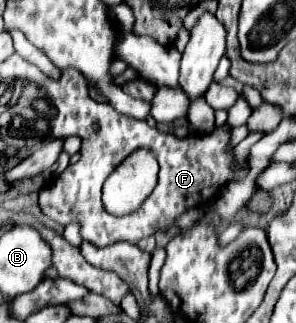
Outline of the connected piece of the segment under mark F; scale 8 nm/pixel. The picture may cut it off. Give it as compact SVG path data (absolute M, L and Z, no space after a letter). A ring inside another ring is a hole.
M33 68L29 80L35 80L47 92L47 100L51 102L51 110L55 114L51 116L51 120L47 120L47 126L53 126L53 136L79 136L83 140L81 160L63 170L63 176L59 174L45 188L41 188L39 206L61 226L79 224L81 238L95 246L115 244L119 240L137 244L139 240L159 230L167 232L171 226L175 226L175 220L185 210L209 202L229 182L237 182L249 174L249 158L243 162L243 166L237 166L231 148L229 124L217 126L211 134L193 132L185 138L179 138L173 134L161 134L145 120L123 116L115 112L109 104L99 104L97 100L93 100L89 96L87 78L79 70L65 68L59 80L51 80L43 76L37 68ZM141 146L151 148L157 156L159 173L155 190L153 194L149 194L139 210L121 218L111 216L101 204L103 182L115 170L115 166L119 166L131 152Z

